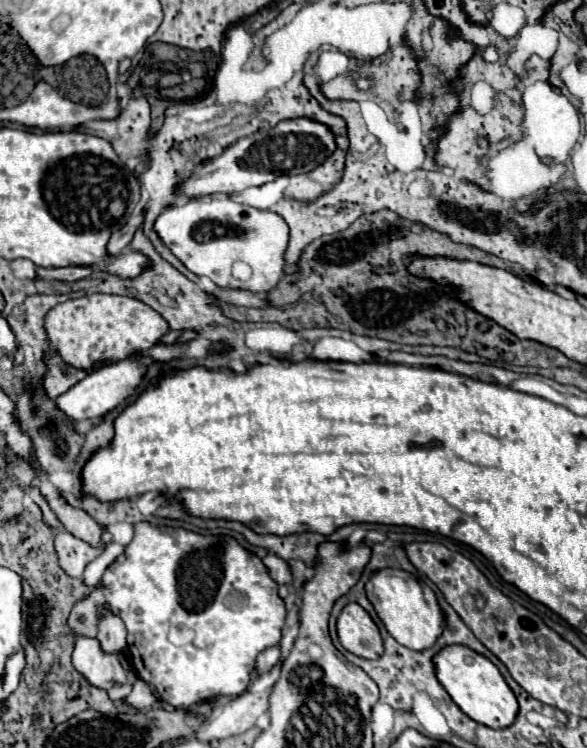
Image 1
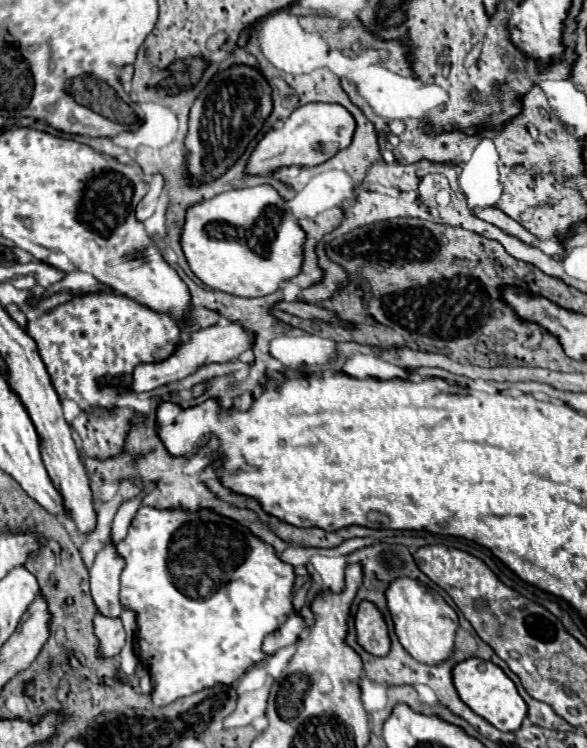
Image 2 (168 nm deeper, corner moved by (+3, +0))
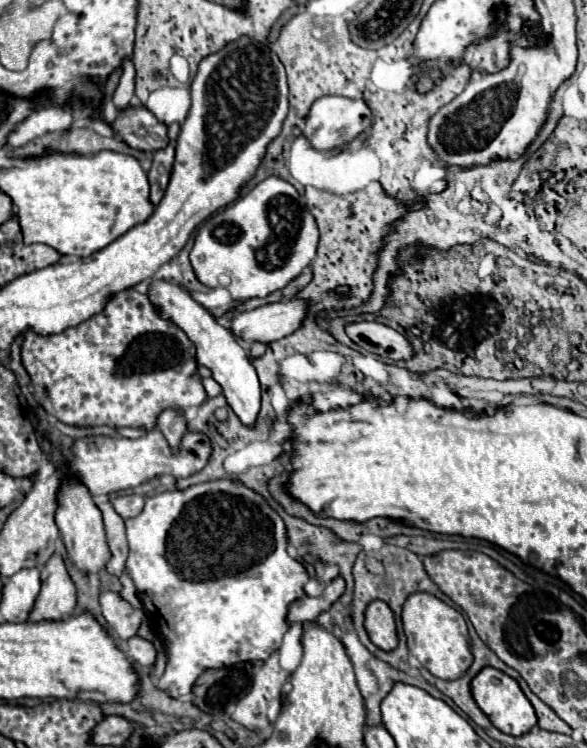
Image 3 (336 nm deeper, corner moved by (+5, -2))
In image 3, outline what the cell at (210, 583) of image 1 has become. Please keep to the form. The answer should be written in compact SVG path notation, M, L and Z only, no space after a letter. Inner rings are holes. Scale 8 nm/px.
M213 480L213 482L203 482L203 484L195 484L189 486L185 490L169 490L169 492L161 492L155 496L149 496L145 500L145 508L139 516L125 520L127 526L127 542L129 542L129 558L127 558L127 568L129 574L141 594L141 602L143 608L147 612L147 616L151 618L151 622L155 624L157 632L163 636L163 640L169 646L169 656L167 656L167 668L163 672L163 676L159 678L159 688L163 688L169 696L181 696L181 694L189 694L195 680L207 670L207 668L225 668L227 664L235 664L235 660L267 660L269 654L273 650L277 650L281 646L281 638L289 628L287 622L287 614L289 614L289 606L291 602L299 600L305 592L303 586L309 580L309 574L305 570L305 566L297 560L293 560L287 554L287 528L283 518L277 514L277 510L267 502L267 498L263 498L261 494L257 494L255 490L247 488L243 482L239 480Z

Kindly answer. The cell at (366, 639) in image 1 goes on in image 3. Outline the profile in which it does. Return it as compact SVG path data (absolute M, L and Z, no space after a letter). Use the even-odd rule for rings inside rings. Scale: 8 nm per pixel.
M373 600L367 606L365 628L367 628L369 638L373 640L373 644L377 644L383 650L393 650L397 646L397 642L399 642L395 616L393 616L391 608L383 600Z

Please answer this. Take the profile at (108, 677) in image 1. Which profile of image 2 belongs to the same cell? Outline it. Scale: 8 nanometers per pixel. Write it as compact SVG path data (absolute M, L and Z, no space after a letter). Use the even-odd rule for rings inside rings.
M95 614L93 626L95 626L95 636L99 640L99 650L97 650L99 658L115 658L115 654L119 654L127 642L121 620Z

